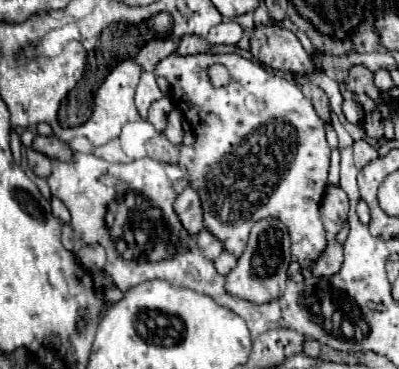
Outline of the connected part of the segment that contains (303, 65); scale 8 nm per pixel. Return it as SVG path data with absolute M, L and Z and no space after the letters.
M277 23L257 25L249 43L253 57L273 69L293 75L311 75L317 69L315 55L303 49L293 31Z

